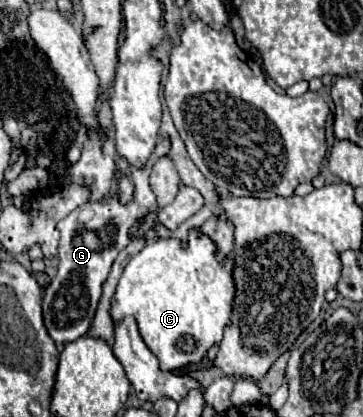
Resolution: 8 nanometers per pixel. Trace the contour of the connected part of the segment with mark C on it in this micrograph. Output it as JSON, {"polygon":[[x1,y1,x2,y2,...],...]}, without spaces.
{"polygon":[[192,229,186,243,176,237,154,239,148,241,146,247,128,261,112,297,112,319,118,321,126,315,134,315,144,343,160,361,160,369,174,371,190,363,200,363,206,351,220,343,224,327,228,327,228,319,232,317,234,295,236,285,232,283,232,253,228,259,218,261,216,243,212,243,208,235,200,233,200,229]]}

